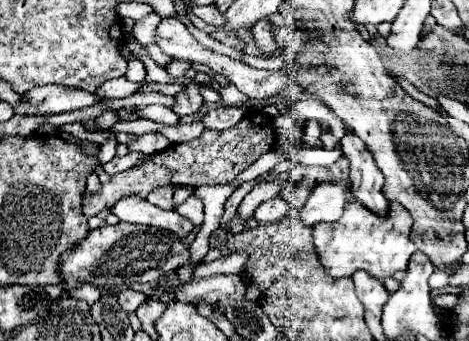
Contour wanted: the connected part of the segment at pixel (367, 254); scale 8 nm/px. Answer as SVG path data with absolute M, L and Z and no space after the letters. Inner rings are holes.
M354 199L346 203L344 215L338 221L318 223L314 227L314 243L328 275L350 277L354 271L364 269L366 273L382 281L396 271L404 271L408 259L416 251L416 245L410 239L412 223L412 215L396 201L390 201L388 213L380 215Z

